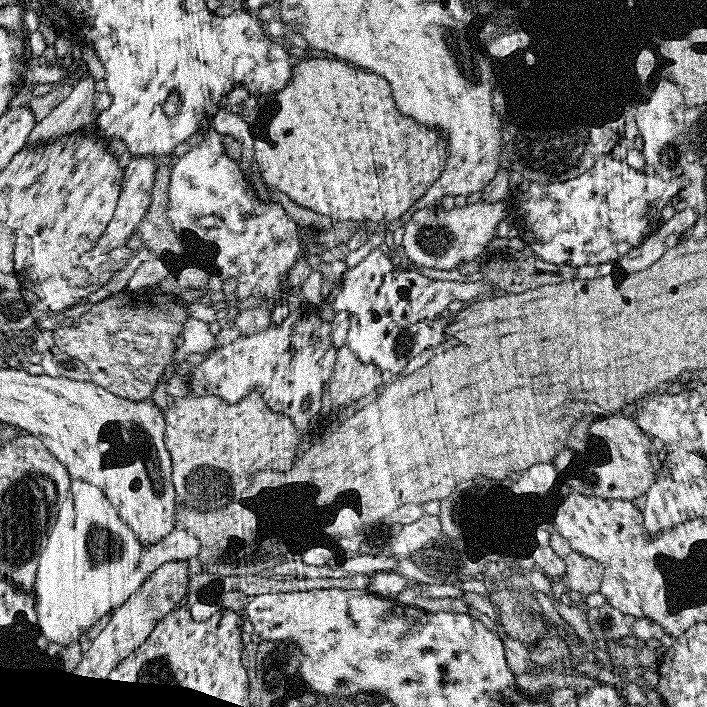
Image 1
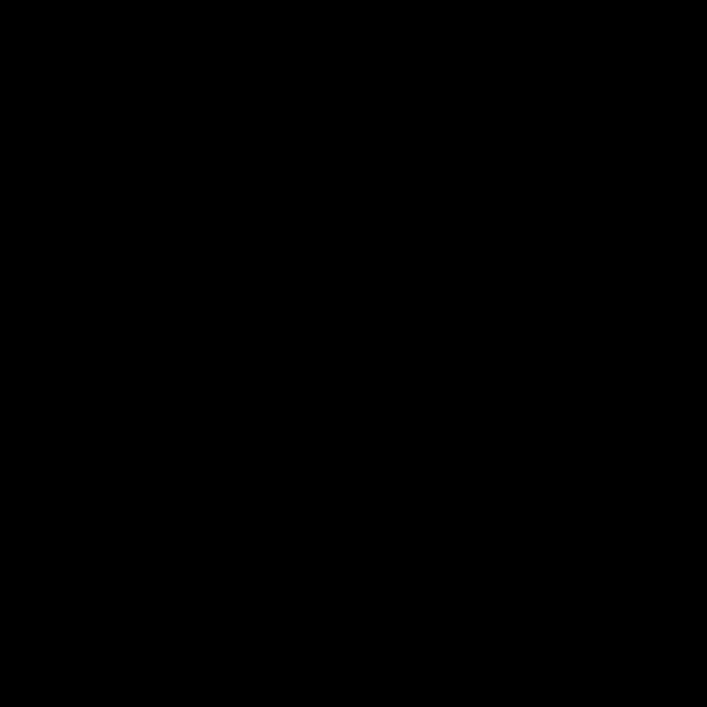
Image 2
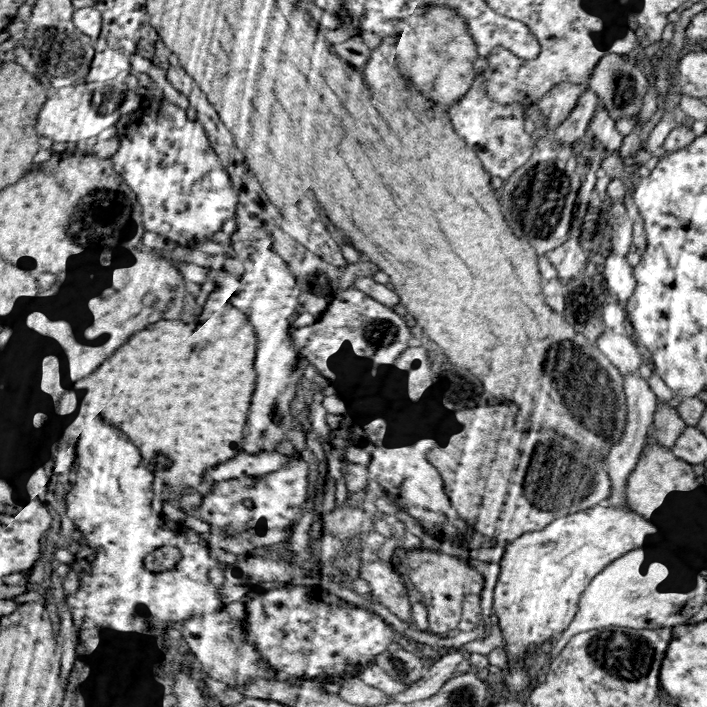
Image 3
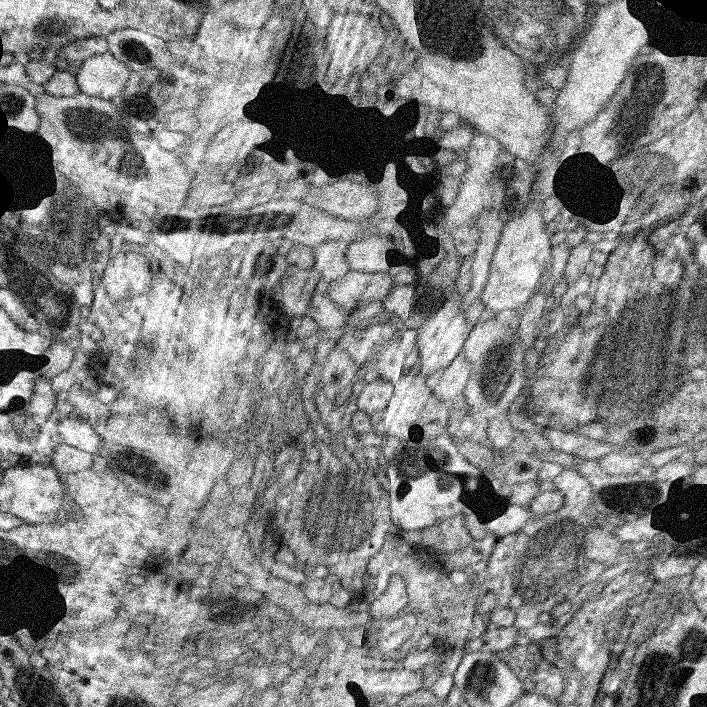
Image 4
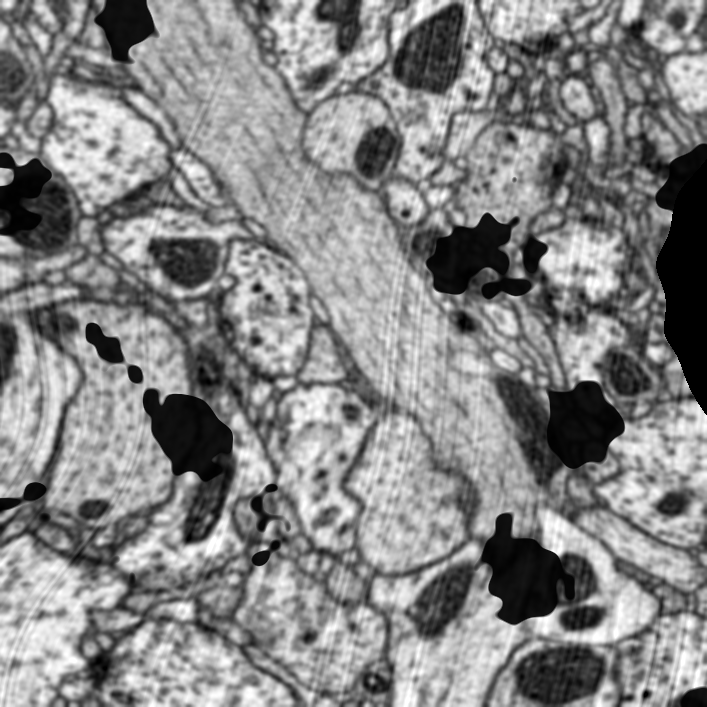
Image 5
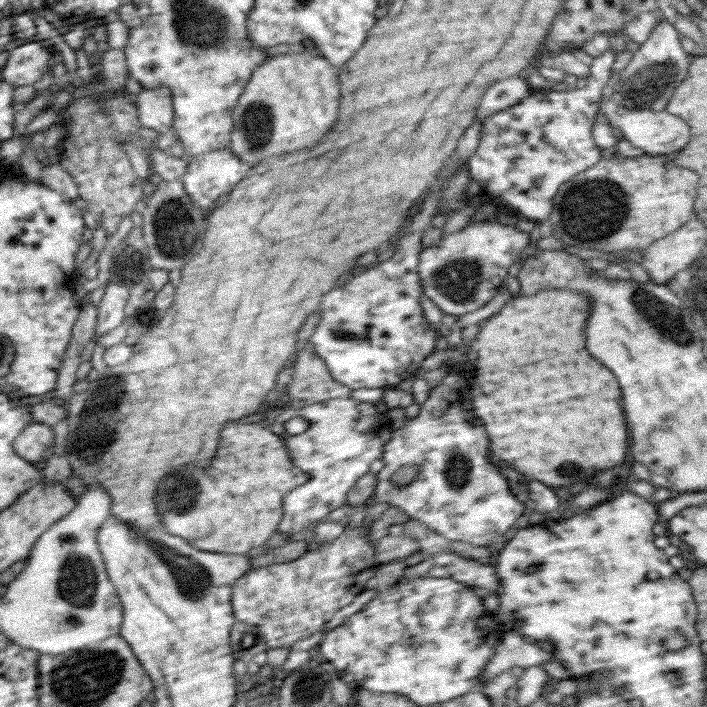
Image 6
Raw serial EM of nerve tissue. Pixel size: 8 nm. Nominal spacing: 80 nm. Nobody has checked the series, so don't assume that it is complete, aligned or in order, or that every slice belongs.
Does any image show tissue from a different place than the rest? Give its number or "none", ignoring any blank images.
4

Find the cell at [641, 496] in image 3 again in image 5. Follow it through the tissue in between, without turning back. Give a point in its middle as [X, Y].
[674, 566]

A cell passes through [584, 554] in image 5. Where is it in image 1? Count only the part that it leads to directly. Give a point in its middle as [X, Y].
[89, 562]

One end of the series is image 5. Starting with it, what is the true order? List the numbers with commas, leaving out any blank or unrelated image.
5, 6, 1, 3

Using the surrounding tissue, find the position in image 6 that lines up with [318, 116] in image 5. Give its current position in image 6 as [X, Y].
[333, 84]

